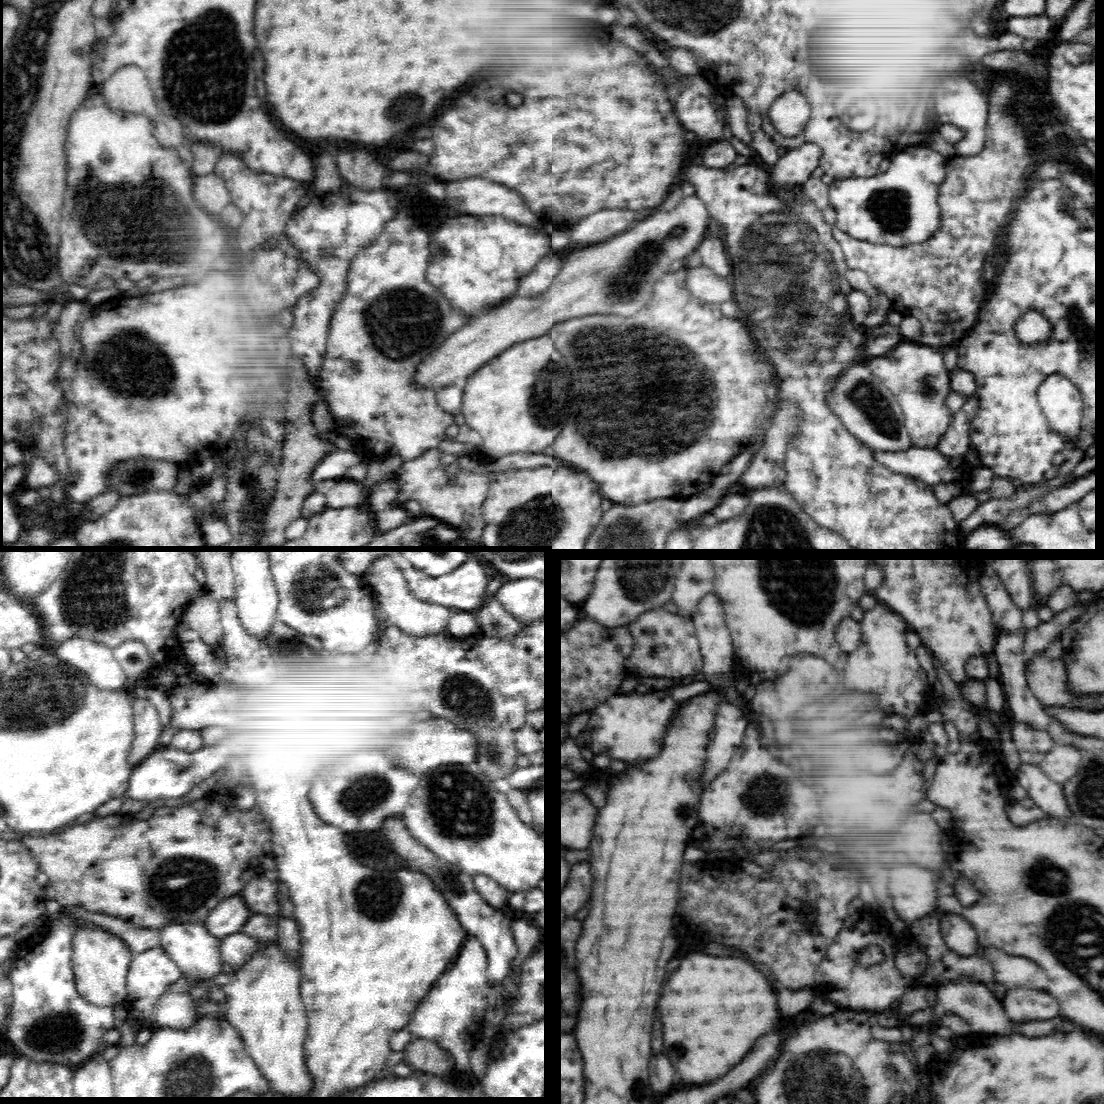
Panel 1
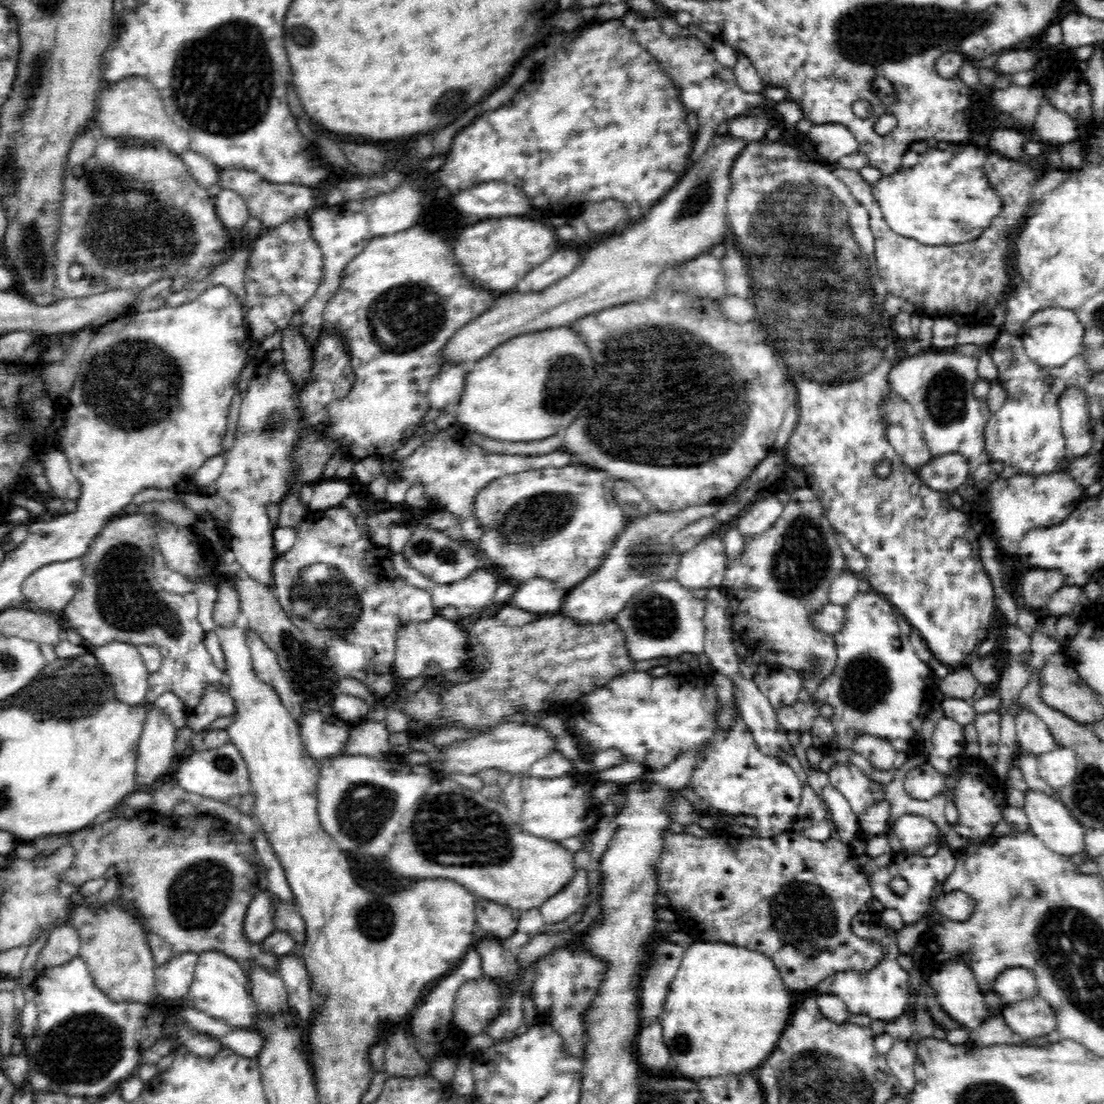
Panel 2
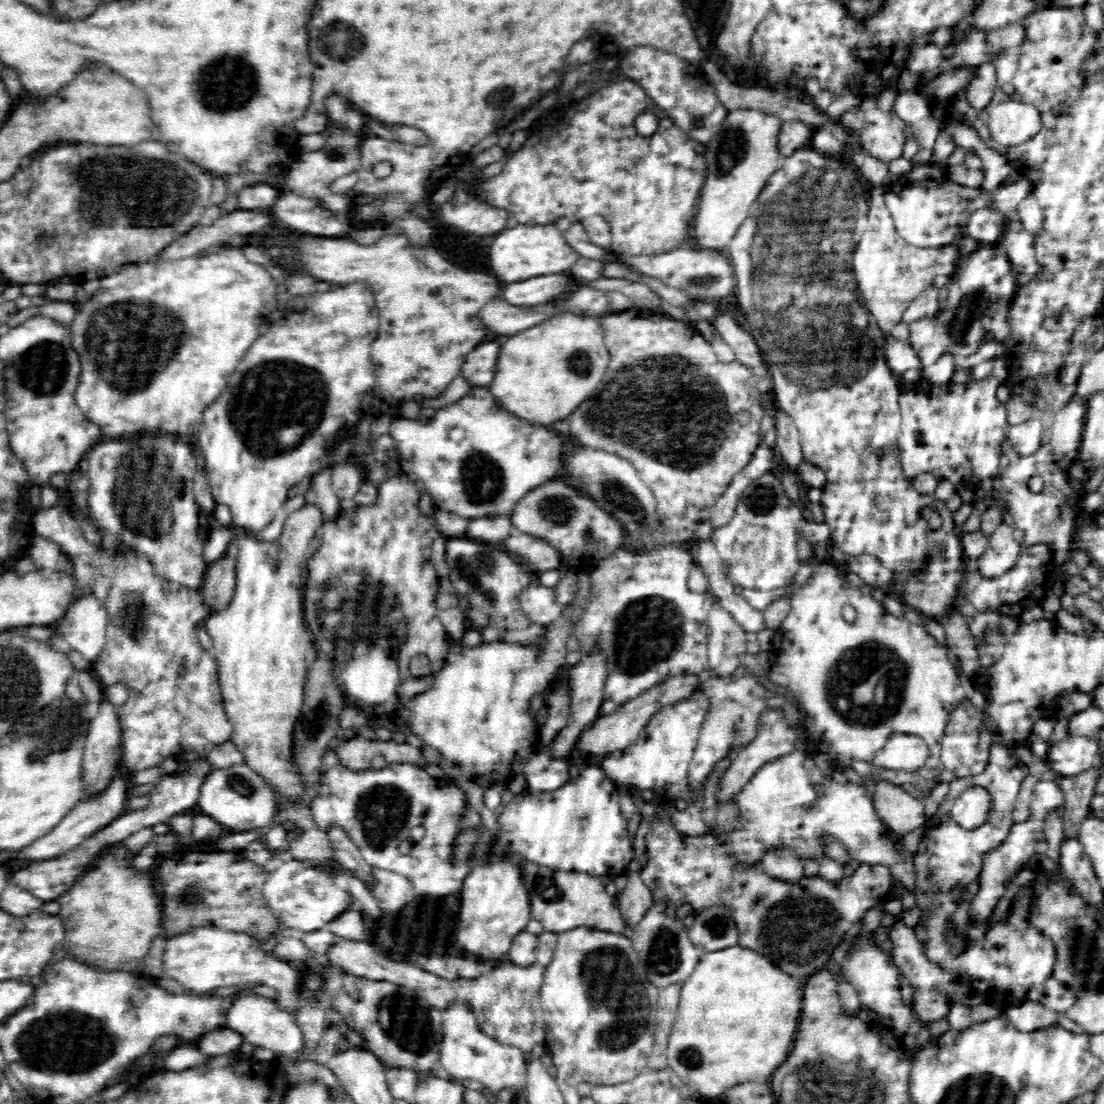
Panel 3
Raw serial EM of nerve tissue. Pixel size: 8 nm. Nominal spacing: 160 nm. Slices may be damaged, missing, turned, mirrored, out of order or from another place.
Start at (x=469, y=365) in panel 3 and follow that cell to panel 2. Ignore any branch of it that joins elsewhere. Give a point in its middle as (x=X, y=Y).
(x=446, y=387)

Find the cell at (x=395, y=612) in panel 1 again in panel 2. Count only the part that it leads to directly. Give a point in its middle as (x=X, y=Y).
(x=417, y=644)

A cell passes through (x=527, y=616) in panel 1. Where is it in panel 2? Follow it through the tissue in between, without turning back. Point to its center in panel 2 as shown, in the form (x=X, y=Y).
(x=536, y=596)

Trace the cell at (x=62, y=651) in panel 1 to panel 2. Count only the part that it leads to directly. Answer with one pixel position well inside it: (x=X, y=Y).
(x=124, y=664)

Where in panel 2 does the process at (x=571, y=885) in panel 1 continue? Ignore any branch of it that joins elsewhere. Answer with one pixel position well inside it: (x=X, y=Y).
(x=564, y=907)

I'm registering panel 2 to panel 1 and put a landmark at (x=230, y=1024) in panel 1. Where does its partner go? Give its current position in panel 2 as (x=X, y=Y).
(x=236, y=1041)

